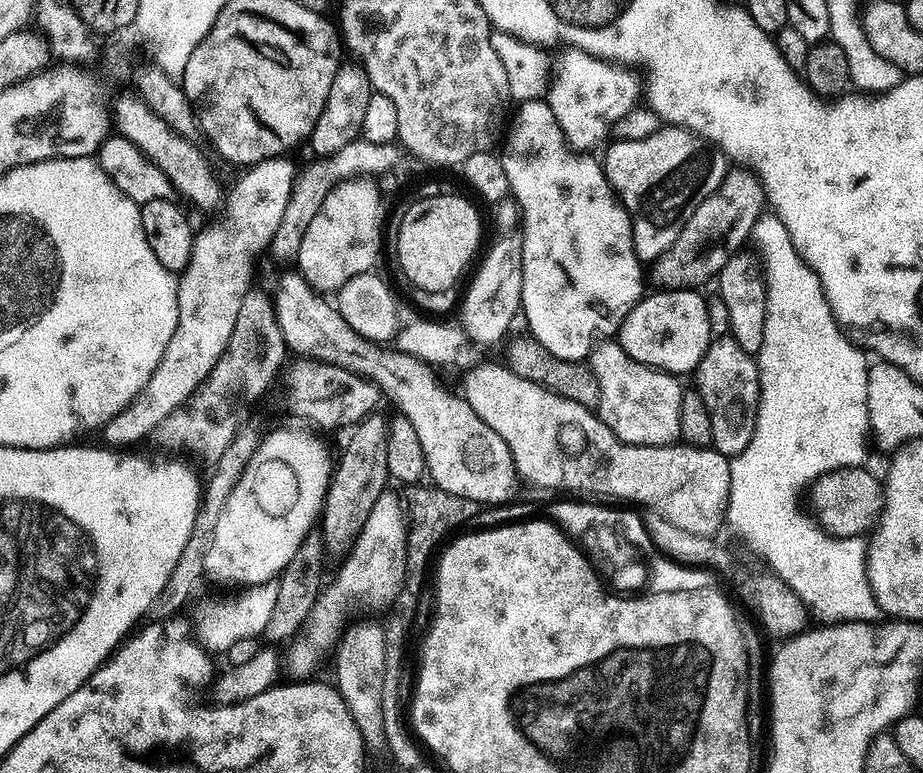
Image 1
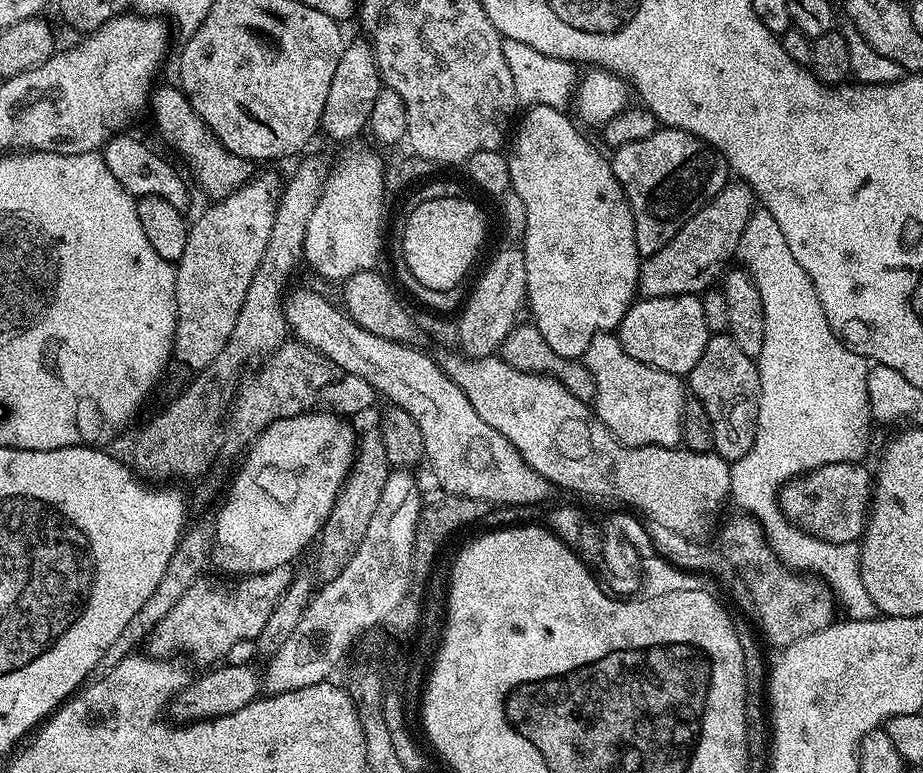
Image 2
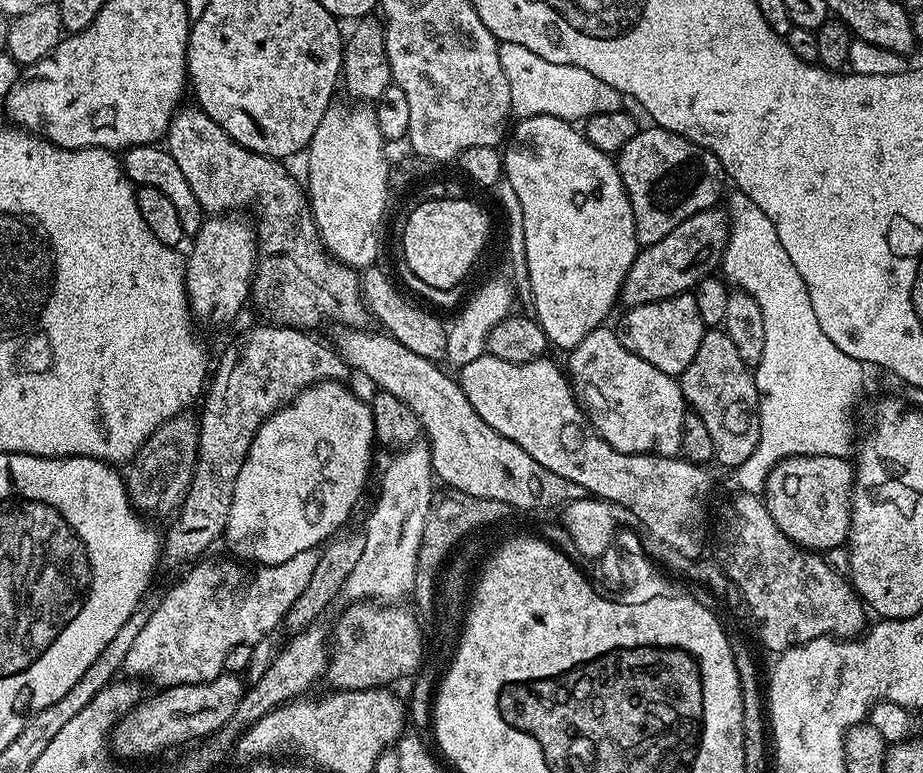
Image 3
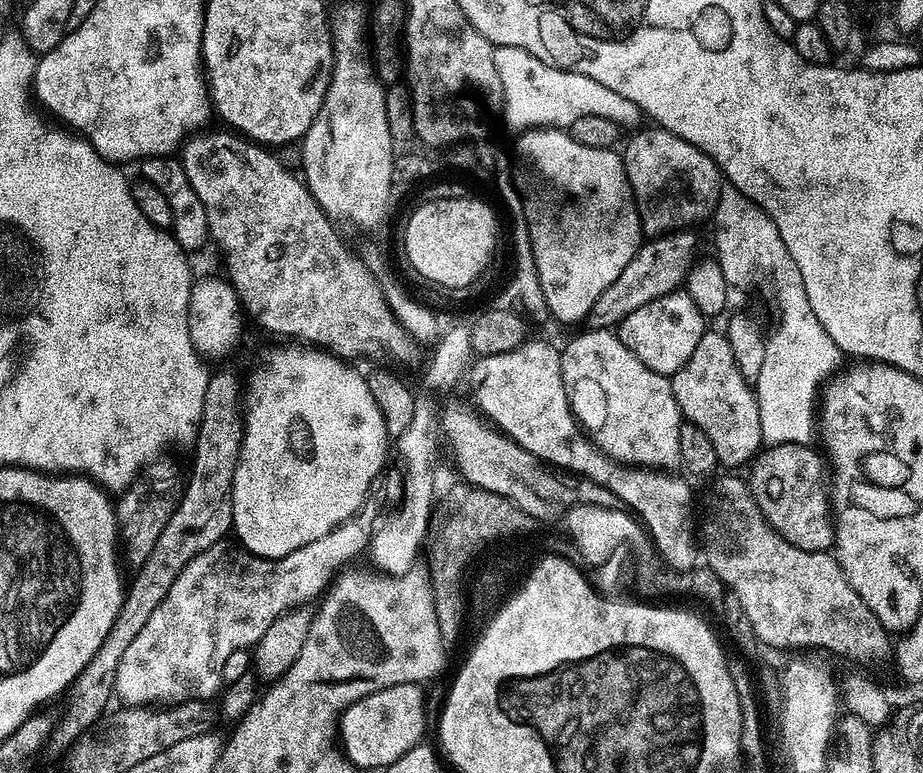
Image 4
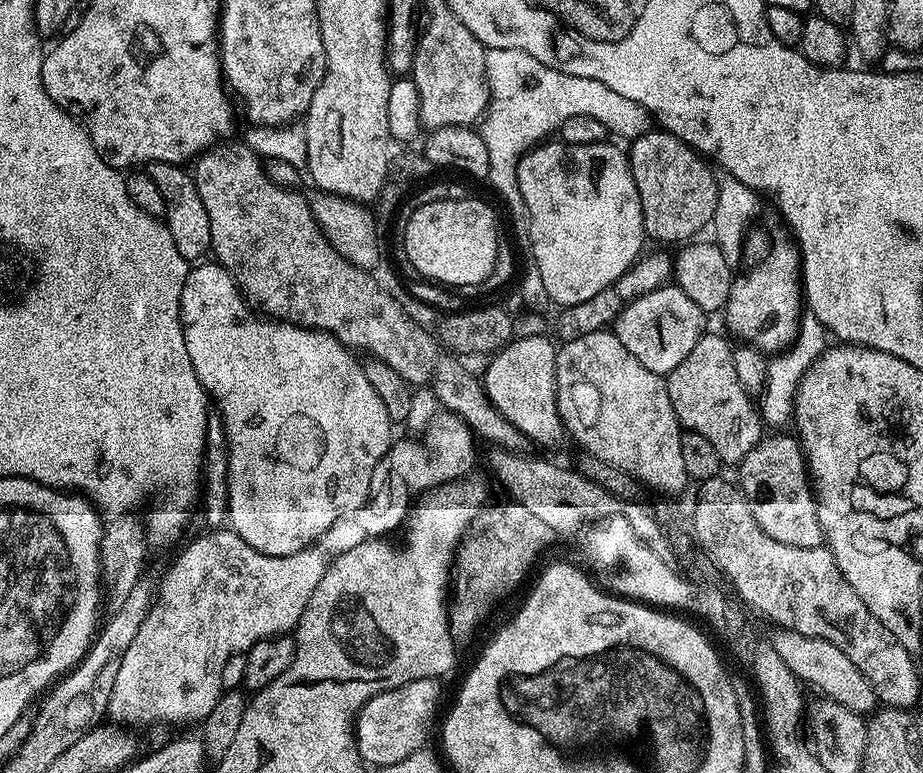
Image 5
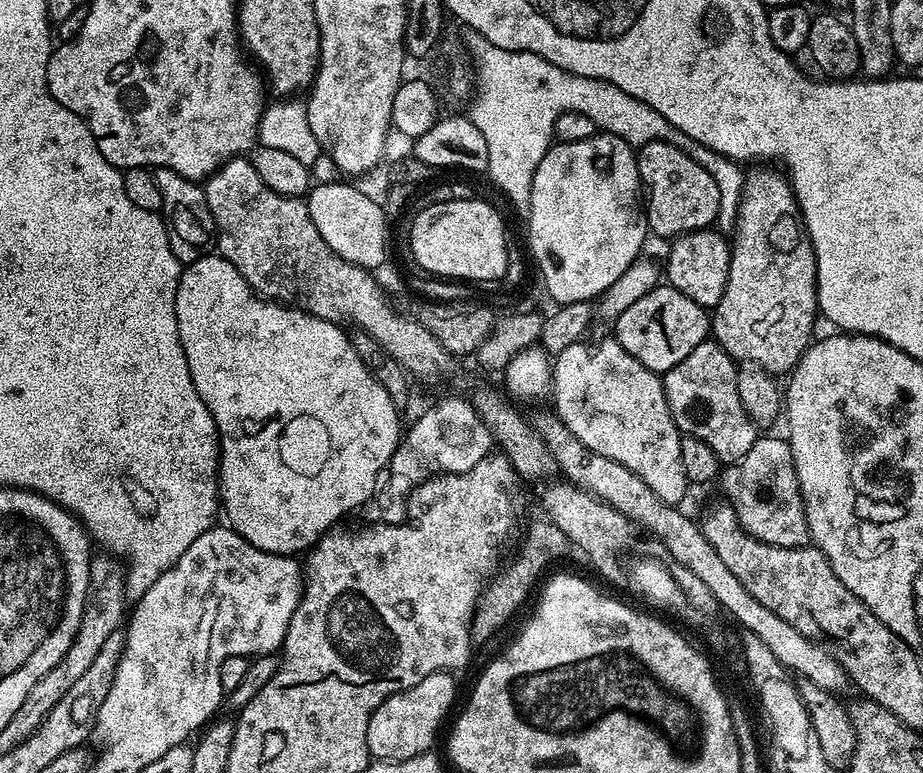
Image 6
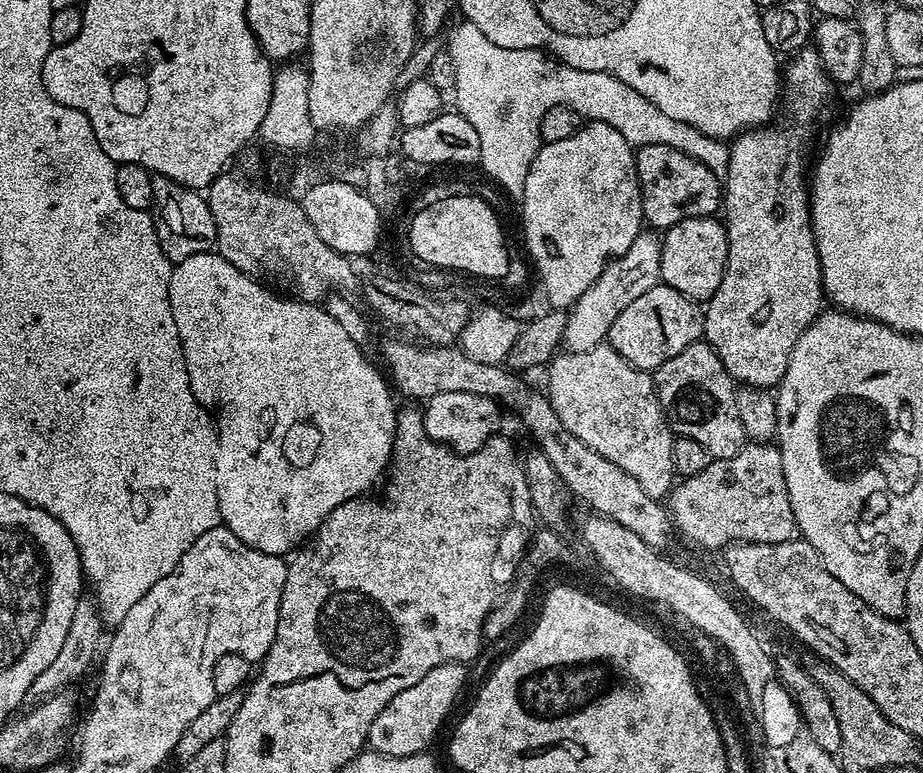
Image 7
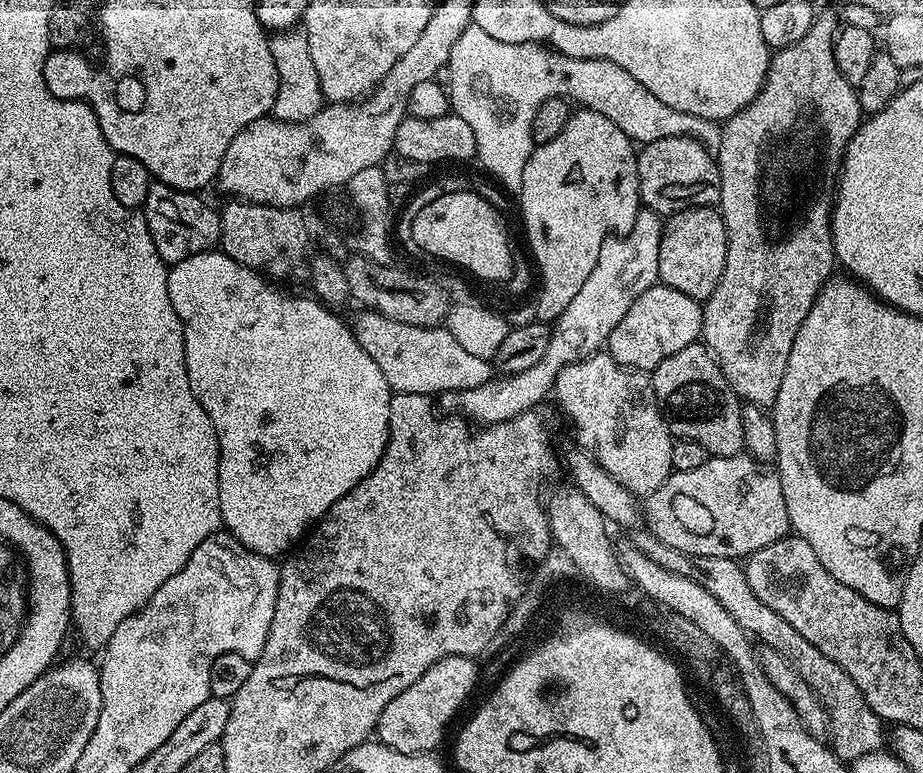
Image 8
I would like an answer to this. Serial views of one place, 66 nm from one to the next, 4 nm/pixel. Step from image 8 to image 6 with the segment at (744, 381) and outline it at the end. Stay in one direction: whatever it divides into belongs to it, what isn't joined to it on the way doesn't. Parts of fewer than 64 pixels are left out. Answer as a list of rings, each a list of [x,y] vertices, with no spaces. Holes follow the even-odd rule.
[[[756,166],[745,175],[736,223],[730,232],[732,257],[726,278],[726,290],[710,312],[710,336],[744,366],[755,366],[773,374],[791,373],[808,347],[812,336],[812,323],[818,320],[816,306],[816,259],[808,233],[800,219],[796,195],[792,193],[787,175],[783,171],[771,172],[771,167]]]

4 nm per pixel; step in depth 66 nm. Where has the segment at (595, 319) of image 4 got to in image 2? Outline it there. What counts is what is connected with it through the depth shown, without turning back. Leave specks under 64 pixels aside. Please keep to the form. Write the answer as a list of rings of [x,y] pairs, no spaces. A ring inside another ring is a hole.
[[[743,182],[725,184],[724,189],[714,199],[708,201],[702,210],[698,210],[682,225],[678,234],[674,234],[674,238],[666,242],[662,250],[641,259],[639,295],[644,298],[690,296],[711,289],[712,280],[719,281],[722,273],[729,267],[728,259],[736,256],[736,247],[740,245],[742,230],[746,230],[746,222],[753,211],[754,193],[747,184]]]

